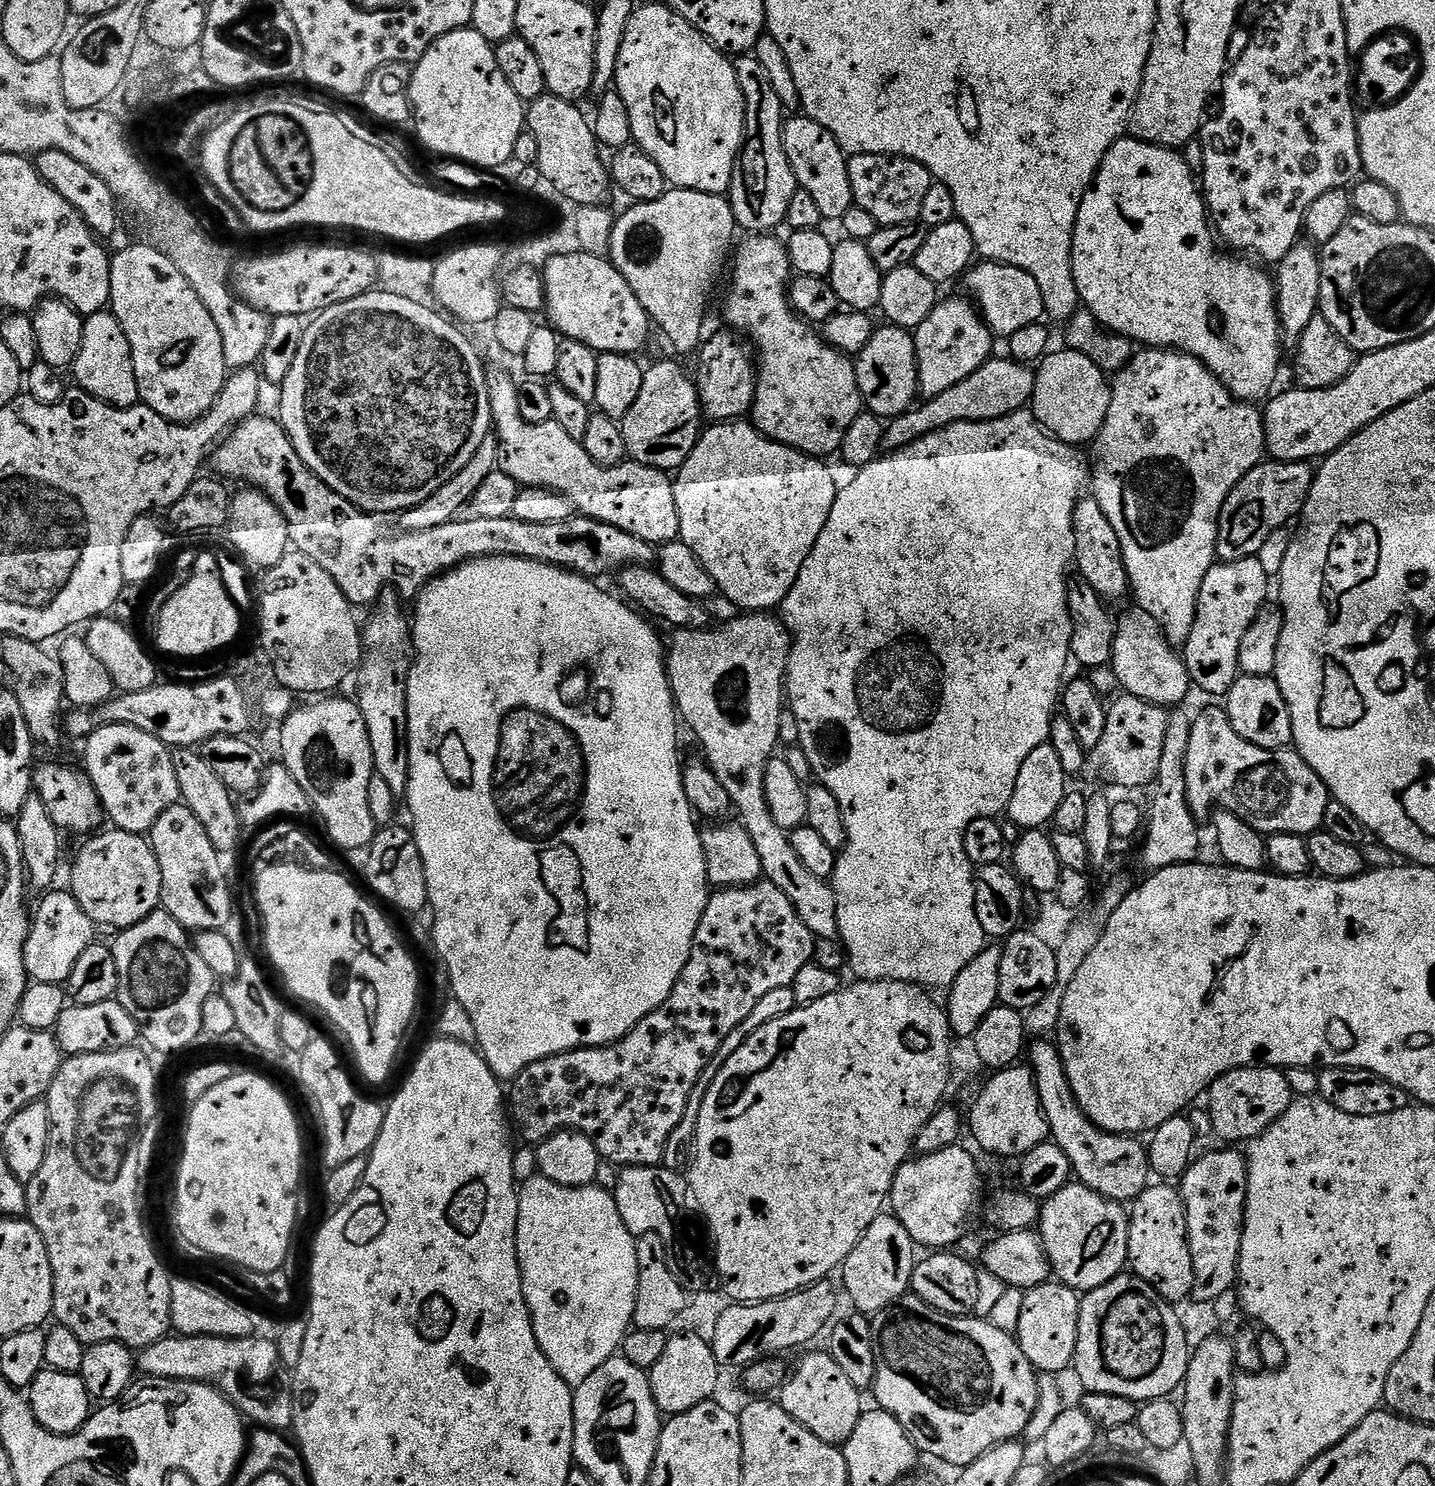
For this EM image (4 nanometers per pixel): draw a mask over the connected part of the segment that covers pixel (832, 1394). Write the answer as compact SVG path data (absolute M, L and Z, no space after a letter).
M827 1351L812 1352L800 1360L796 1369L791 1369L790 1375L778 1389L778 1403L790 1418L794 1418L810 1434L822 1438L822 1442L842 1446L854 1434L854 1426L858 1426L858 1418L865 1411L866 1404L860 1401L862 1390L850 1382L850 1377L844 1373L842 1366L834 1362Z

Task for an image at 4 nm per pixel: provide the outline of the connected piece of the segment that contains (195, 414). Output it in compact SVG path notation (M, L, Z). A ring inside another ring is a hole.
M151 243L132 244L111 257L112 298L110 311L118 318L134 358L134 378L138 378L138 390L143 404L154 414L162 414L175 424L191 424L205 416L210 406L224 389L224 381L230 369L222 354L222 334L210 318L210 310L202 306L202 298L194 294L190 282L178 270L176 263L159 247Z

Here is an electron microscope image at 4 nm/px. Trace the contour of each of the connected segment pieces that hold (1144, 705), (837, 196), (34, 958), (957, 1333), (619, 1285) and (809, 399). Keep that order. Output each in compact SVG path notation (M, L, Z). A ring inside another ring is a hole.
M1121 693L1113 703L1107 707L1106 729L1102 734L1102 742L1096 749L1100 756L1102 766L1107 776L1118 786L1128 788L1142 788L1153 785L1156 780L1158 767L1162 760L1162 749L1166 738L1166 726L1168 725L1169 713L1165 707L1146 702L1137 696Z
M796 115L793 120L792 117L785 119L782 142L786 150L786 158L794 170L799 191L810 194L810 198L814 198L818 210L822 210L822 221L843 221L846 210L854 206L848 173L848 156L840 148L834 134L826 130L826 126L818 126L818 122L814 122L809 116Z
M52 890L37 908L28 925L28 937L24 947L24 965L28 971L29 981L67 985L70 970L83 952L97 939L97 925L92 923L82 906L72 897L71 891L56 892Z
M911 1294L871 1317L872 1342L876 1346L874 1393L880 1403L877 1405L898 1418L923 1455L925 1452L936 1460L945 1460L956 1470L973 1464L994 1446L1023 1437L1030 1414L1038 1406L1038 1373L1022 1354L1015 1335L998 1330L987 1318L976 1318L972 1314L947 1316Z
M537 1174L519 1185L518 1262L522 1274L522 1290L534 1334L542 1354L554 1370L570 1385L586 1382L602 1362L621 1351L625 1336L633 1327L634 1306L638 1294L638 1250L636 1237L626 1230L613 1193L595 1184L581 1188L558 1186Z
M752 234L740 249L735 249L736 265L732 268L732 289L728 292L728 320L733 324L729 325L746 333L758 357L756 397L750 420L763 436L797 448L809 456L828 458L831 452L832 455L839 453L842 438L846 438L846 430L850 430L850 422L854 422L862 411L856 366L845 353L833 348L813 325L792 309L792 302L788 299L790 281L794 276L792 263L785 241L776 238L772 234Z

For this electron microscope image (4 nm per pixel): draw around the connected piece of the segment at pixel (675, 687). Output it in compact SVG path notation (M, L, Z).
M775 615L737 616L740 616L737 620L728 620L721 628L681 628L671 633L672 644L670 640L666 663L672 696L676 700L676 711L679 719L683 723L685 720L692 727L692 732L704 751L701 752L703 759L708 761L710 770L714 770L714 778L718 778L718 782L722 782L722 787L726 789L726 794L730 794L730 802L739 823L743 824L746 834L750 834L754 847L758 849L758 859L762 861L764 871L763 879L778 886L778 890L782 890L782 894L790 898L790 906L794 906L806 930L810 930L817 940L835 940L840 931L838 902L832 885L829 881L814 878L814 874L810 874L810 870L802 866L802 858L798 858L798 850L794 850L791 835L785 828L778 826L778 822L774 822L774 814L770 814L770 802L766 802L766 766L773 759L775 752L772 751L780 744L779 718L786 709L786 681L792 637L784 627L783 619Z

